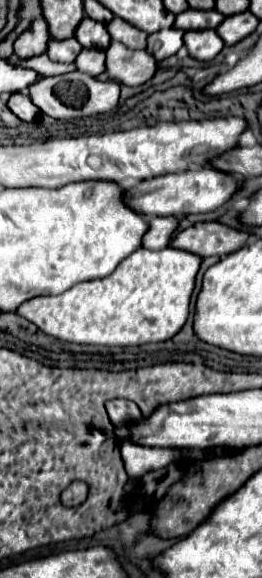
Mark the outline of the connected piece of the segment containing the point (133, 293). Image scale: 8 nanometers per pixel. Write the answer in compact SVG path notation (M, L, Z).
M138 248L128 258L124 258L110 276L92 282L80 282L58 296L40 296L28 300L16 310L16 314L36 324L40 332L64 342L96 346L142 346L148 342L164 342L172 338L188 318L190 294L194 290L194 276L200 268L200 262L200 256L176 248L164 248L158 252Z

